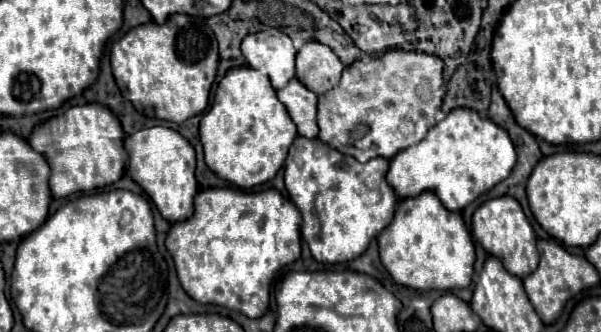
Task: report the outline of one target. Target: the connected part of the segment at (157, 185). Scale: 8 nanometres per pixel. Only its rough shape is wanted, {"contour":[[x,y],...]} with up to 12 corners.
{"contour":[[169,127],[125,137],[129,177],[169,223],[189,219],[195,151]]}

